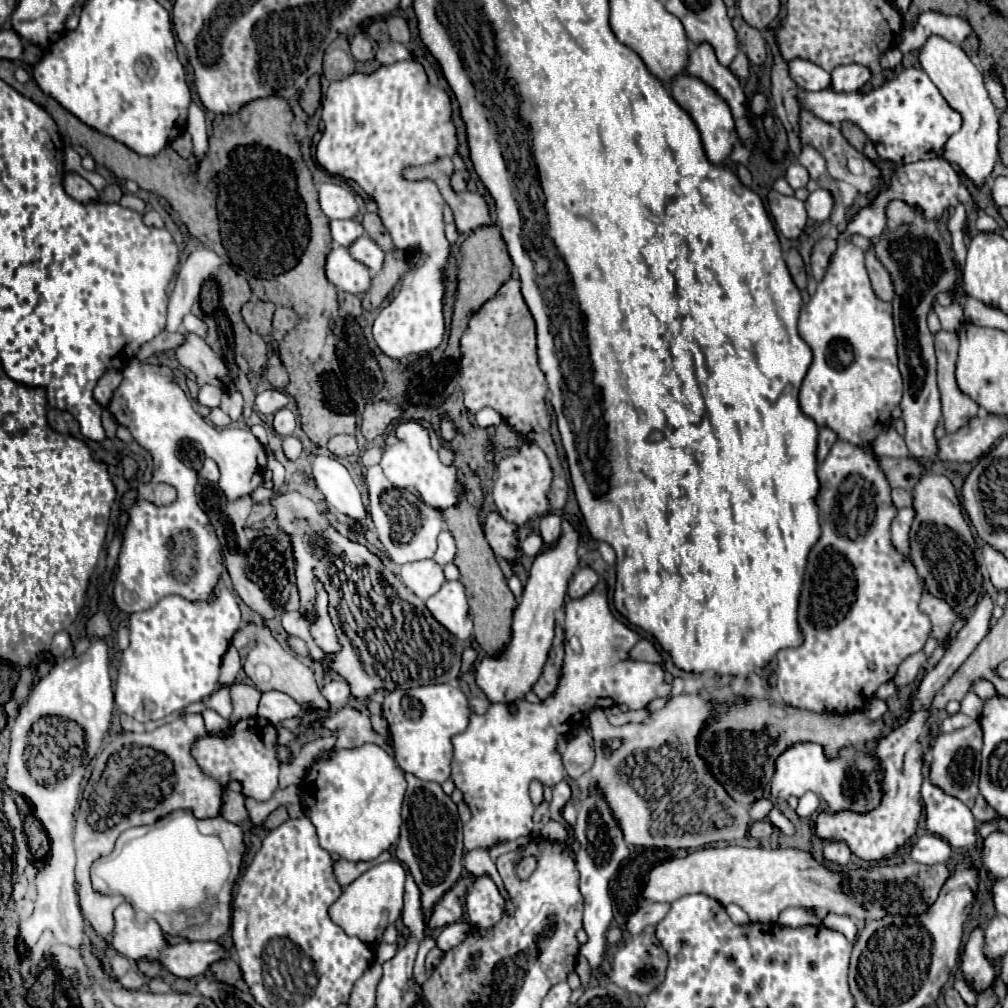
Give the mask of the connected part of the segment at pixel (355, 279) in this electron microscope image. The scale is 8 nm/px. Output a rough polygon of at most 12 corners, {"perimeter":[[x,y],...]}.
{"perimeter":[[340,246],[326,276],[338,290],[368,292],[372,274]]}

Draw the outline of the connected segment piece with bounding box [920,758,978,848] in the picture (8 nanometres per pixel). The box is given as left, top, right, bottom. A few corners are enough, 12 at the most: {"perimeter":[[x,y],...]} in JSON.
{"perimeter":[[930,760],[922,764],[928,832],[952,848],[974,846],[970,808],[936,788]]}

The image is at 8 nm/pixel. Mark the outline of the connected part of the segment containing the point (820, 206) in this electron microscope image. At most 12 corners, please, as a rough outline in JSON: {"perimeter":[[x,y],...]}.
{"perimeter":[[818,188],[806,200],[808,216],[816,222],[830,218],[834,196]]}

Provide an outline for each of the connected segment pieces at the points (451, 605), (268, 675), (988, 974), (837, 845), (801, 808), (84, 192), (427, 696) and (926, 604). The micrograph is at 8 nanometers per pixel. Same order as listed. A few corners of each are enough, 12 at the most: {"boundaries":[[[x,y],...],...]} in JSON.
{"boundaries":[[[446,582],[426,600],[432,616],[460,640],[472,636],[464,584]],[[248,624],[231,644],[250,648],[244,672],[260,692],[278,690],[328,710],[314,674],[268,626]],[[976,928],[962,954],[964,978],[976,992],[990,988],[1000,970],[984,956]],[[844,840],[824,844],[824,858],[846,864],[852,852]],[[806,792],[798,804],[798,816],[818,814],[820,798]],[[80,174],[64,176],[64,190],[78,202],[98,200]],[[429,684],[386,694],[400,768],[450,778],[450,738],[464,732],[464,690]],[[928,592],[920,610],[932,620],[932,636],[946,638],[958,614]]]}

